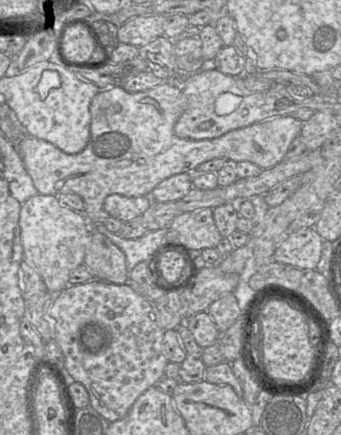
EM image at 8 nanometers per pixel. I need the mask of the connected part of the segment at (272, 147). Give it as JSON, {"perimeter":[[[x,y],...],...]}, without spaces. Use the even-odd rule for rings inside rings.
{"perimeter":[[[164,81],[156,87],[140,92],[127,92],[121,86],[115,86],[108,90],[100,90],[93,97],[89,108],[90,138],[81,152],[65,153],[52,143],[35,136],[27,136],[16,147],[38,193],[78,194],[85,202],[85,217],[90,224],[97,224],[98,213],[103,209],[107,196],[150,196],[154,187],[164,179],[193,171],[198,165],[215,158],[225,158],[232,163],[251,162],[262,170],[272,168],[285,159],[291,142],[300,134],[303,124],[292,115],[283,115],[231,130],[217,138],[192,140],[179,138],[174,133],[174,125],[186,108],[187,98],[180,84],[173,81]]]}

